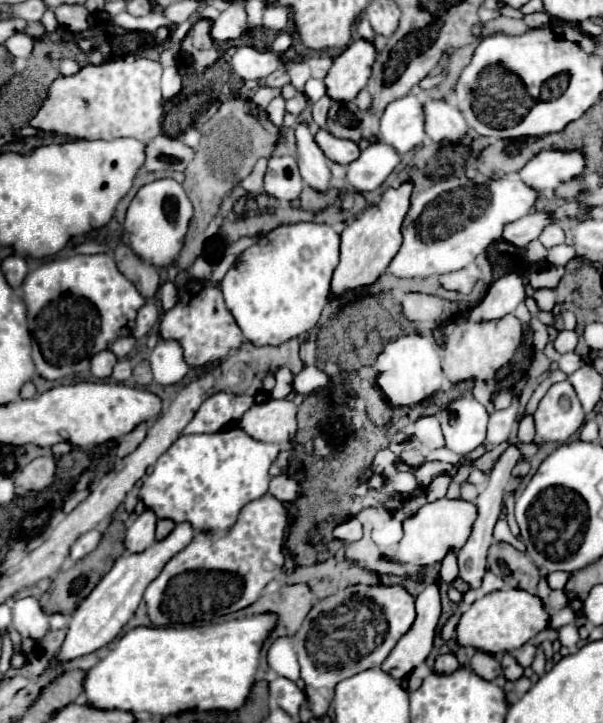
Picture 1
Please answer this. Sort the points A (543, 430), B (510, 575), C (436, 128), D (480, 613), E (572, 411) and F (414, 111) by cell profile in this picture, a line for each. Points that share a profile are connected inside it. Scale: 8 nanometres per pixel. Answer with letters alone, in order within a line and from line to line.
A E
B
C
D
F

